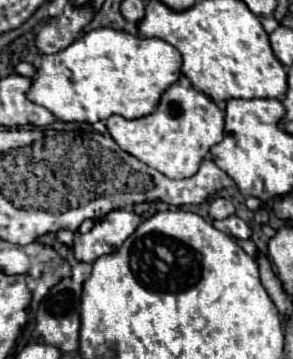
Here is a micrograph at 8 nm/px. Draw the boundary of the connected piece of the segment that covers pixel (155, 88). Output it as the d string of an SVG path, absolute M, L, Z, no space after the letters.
M98 28L66 50L42 56L38 78L32 80L28 98L48 108L64 122L98 122L112 114L128 120L148 116L162 94L182 78L180 52L160 38L140 38L114 28Z

